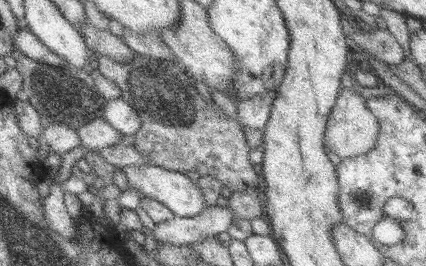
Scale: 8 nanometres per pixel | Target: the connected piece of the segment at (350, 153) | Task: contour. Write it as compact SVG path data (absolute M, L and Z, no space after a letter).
M340 89L328 114L323 146L340 159L364 155L374 147L378 133L377 119L365 104L365 96L356 95L352 89Z

